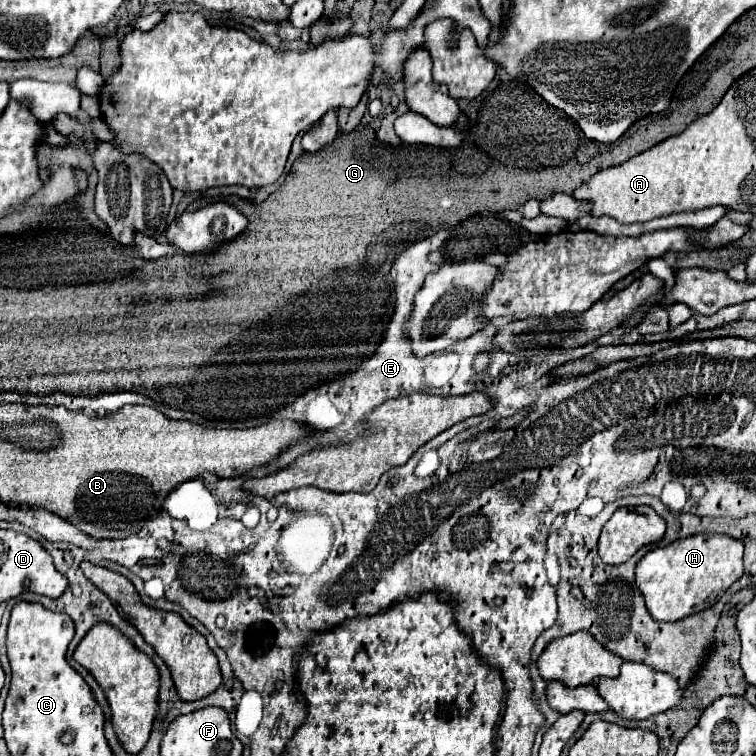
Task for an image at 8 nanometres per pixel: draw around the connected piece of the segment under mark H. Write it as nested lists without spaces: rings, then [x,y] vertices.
[[[700,533],[676,539],[666,547],[648,551],[636,563],[636,587],[654,621],[678,621],[714,605],[722,593],[742,577],[742,551],[738,539],[720,533]]]

